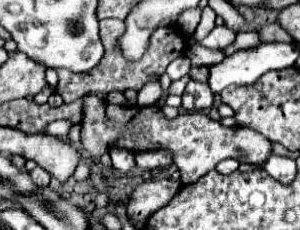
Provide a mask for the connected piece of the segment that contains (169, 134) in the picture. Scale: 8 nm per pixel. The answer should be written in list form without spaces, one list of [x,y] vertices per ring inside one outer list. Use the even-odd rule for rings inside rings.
[[[92,95],[84,101],[82,147],[94,157],[100,157],[110,147],[124,147],[130,151],[168,149],[172,151],[174,165],[186,185],[196,183],[224,159],[236,159],[240,163],[262,167],[272,155],[272,143],[254,129],[224,127],[220,121],[214,121],[202,113],[186,113],[176,119],[166,119],[158,107],[118,107]]]

